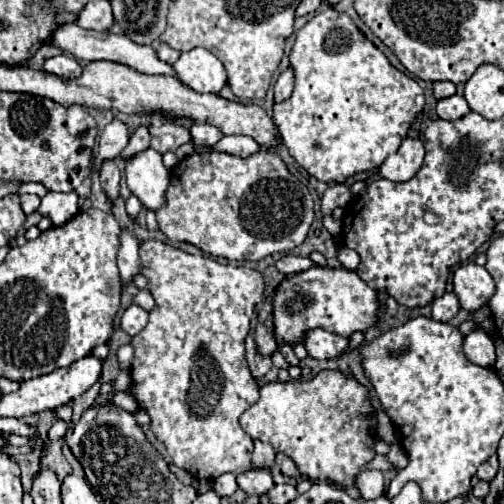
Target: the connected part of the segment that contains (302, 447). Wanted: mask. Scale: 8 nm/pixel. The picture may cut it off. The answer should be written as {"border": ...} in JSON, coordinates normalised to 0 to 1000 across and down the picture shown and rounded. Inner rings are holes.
{"border":[[[643,734],[615,758],[524,762],[516,770],[512,798],[476,825],[476,845],[504,873],[536,877],[548,889],[548,897],[563,897],[567,905],[575,905],[587,917],[599,944],[611,944],[615,952],[655,952],[675,964],[694,964],[702,960],[702,948],[714,937],[714,929],[742,909],[742,897],[734,893],[738,837],[726,829],[730,817],[738,817],[738,806],[718,762],[710,762],[702,750],[687,750],[679,738]]]}

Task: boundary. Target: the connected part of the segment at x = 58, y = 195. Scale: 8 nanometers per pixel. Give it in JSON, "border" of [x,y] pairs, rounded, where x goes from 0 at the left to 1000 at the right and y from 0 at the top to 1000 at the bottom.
{"border":[[[95,381],[83,393],[83,405],[75,413],[75,421],[83,429],[91,429],[107,448],[123,448],[127,440],[135,440],[143,429],[151,429],[159,421],[155,409],[155,385],[151,381]]]}

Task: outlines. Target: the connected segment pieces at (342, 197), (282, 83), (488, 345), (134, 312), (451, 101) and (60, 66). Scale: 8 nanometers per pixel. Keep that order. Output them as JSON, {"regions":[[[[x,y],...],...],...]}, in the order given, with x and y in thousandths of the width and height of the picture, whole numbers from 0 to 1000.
{"regions":[[[[655,365],[647,381],[639,385],[639,425],[659,425],[663,413],[687,409],[694,401],[698,385],[687,365]]],[[[571,135],[571,139],[563,139],[563,143],[552,151],[552,159],[548,159],[544,198],[548,198],[548,202],[560,202],[560,198],[575,194],[579,179],[583,179],[583,143],[579,143],[579,135]]],[[[944,651],[921,671],[921,702],[937,722],[976,730],[984,718],[984,698],[980,698],[980,679],[976,671],[956,655]]],[[[262,603],[262,607],[246,619],[238,651],[242,651],[250,663],[270,667],[270,663],[290,647],[290,643],[294,643],[294,619],[290,619],[290,615],[282,615],[278,607]]],[[[909,187],[893,190],[893,194],[881,194],[881,198],[869,198],[869,214],[865,214],[865,226],[877,234],[877,238],[909,238],[917,230],[925,230],[933,222],[933,210],[925,206],[925,198]]],[[[107,111],[107,115],[91,119],[87,139],[107,151],[123,151],[127,159],[147,159],[163,147],[159,127],[151,123],[151,115],[139,115],[139,111]]]]}

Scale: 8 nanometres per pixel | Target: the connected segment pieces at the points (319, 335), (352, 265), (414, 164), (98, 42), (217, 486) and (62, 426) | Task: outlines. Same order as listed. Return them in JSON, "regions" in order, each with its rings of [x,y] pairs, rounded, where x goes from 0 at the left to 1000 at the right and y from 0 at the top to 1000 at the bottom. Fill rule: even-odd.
{"regions":[[[[619,655],[607,663],[607,694],[627,714],[671,714],[687,702],[694,671],[659,663],[651,655]]],[[[675,488],[675,496],[671,496],[671,520],[675,520],[683,532],[690,532],[690,536],[706,536],[714,512],[710,512],[710,504],[706,504],[702,496],[694,496],[694,492],[687,492],[687,488]]],[[[806,274],[786,306],[770,310],[754,329],[754,349],[778,361],[810,361],[841,321],[841,286],[833,274]]],[[[127,48],[119,52],[107,67],[103,67],[103,87],[135,99],[143,111],[151,111],[155,119],[167,123],[187,123],[187,119],[218,119],[218,123],[234,123],[234,127],[250,127],[258,135],[266,135],[270,143],[294,147],[294,151],[349,151],[341,127],[329,127],[321,119],[313,119],[306,91],[286,91],[286,87],[270,87],[266,79],[258,79],[250,67],[194,67],[187,60],[167,60],[155,48]]],[[[440,940],[437,948],[425,952],[425,972],[448,988],[448,984],[460,984],[468,972],[472,972],[472,956],[468,956],[468,944],[464,940]]],[[[115,833],[103,849],[99,849],[99,857],[95,857],[95,873],[91,877],[99,877],[99,873],[115,873],[115,869],[123,869],[123,865],[131,865],[131,857],[135,857],[135,849],[139,849],[139,837],[127,837],[127,833]]]]}

